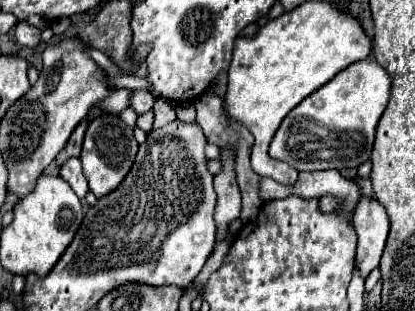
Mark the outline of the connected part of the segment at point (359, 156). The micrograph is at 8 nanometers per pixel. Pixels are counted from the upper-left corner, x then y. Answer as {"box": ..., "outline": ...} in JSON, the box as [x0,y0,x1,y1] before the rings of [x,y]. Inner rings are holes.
{"box":[269,61,391,171],"outline":[[[357,61],[349,65],[347,69],[339,71],[331,81],[327,81],[323,87],[319,87],[315,93],[305,97],[279,125],[271,145],[269,145],[269,155],[273,159],[285,161],[297,171],[317,171],[317,169],[355,169],[361,163],[365,163],[371,155],[373,149],[373,139],[375,139],[375,127],[379,117],[383,115],[387,101],[389,101],[389,87],[391,79],[387,71],[375,63],[375,61]]]}

